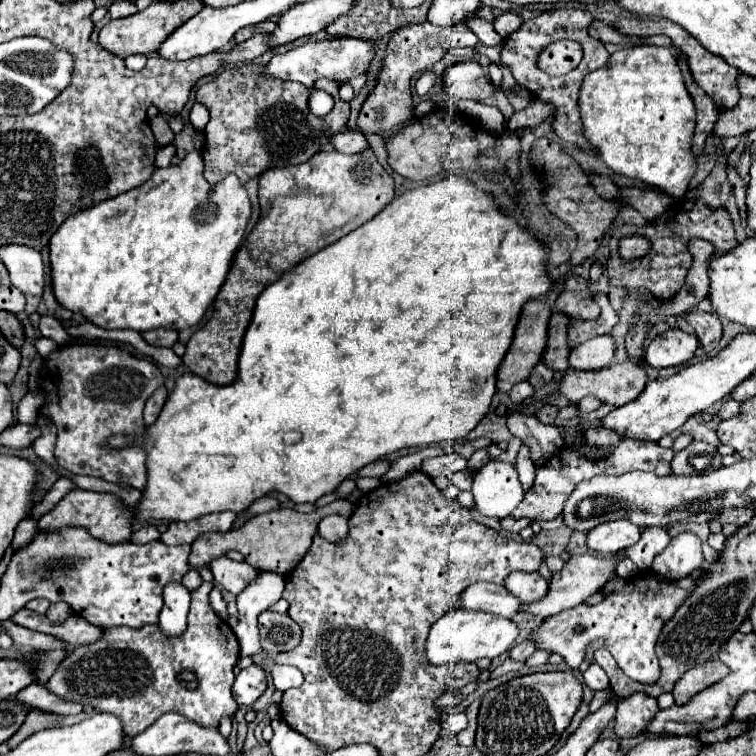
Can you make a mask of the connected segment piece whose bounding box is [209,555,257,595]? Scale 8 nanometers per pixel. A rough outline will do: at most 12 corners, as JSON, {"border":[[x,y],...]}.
{"border":[[225,555],[211,567],[215,581],[237,595],[255,579],[251,565],[231,561]]}

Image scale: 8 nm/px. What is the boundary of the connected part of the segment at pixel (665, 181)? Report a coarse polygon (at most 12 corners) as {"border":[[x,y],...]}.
{"border":[[669,49],[583,77],[583,133],[607,167],[675,199],[695,107]]}

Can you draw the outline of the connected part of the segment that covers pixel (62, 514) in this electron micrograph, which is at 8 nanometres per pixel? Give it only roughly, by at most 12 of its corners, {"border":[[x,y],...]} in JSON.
{"border":[[73,489],[39,529],[69,527],[105,543],[159,539],[153,525],[131,537],[133,515],[111,493]]}

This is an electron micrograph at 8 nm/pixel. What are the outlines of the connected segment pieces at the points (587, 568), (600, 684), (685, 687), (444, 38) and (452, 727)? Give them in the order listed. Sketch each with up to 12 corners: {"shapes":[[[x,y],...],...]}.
{"shapes":[[[625,549],[611,559],[571,555],[553,573],[549,593],[523,613],[543,619],[583,603],[611,577]],[[591,663],[583,681],[593,691],[609,687],[605,671]],[[717,659],[693,667],[671,691],[675,705],[721,681],[729,667]],[[411,23],[387,43],[383,71],[357,119],[363,134],[413,117],[411,77],[453,47],[465,25]],[[449,713],[449,733],[457,735],[467,727],[465,713]]]}

